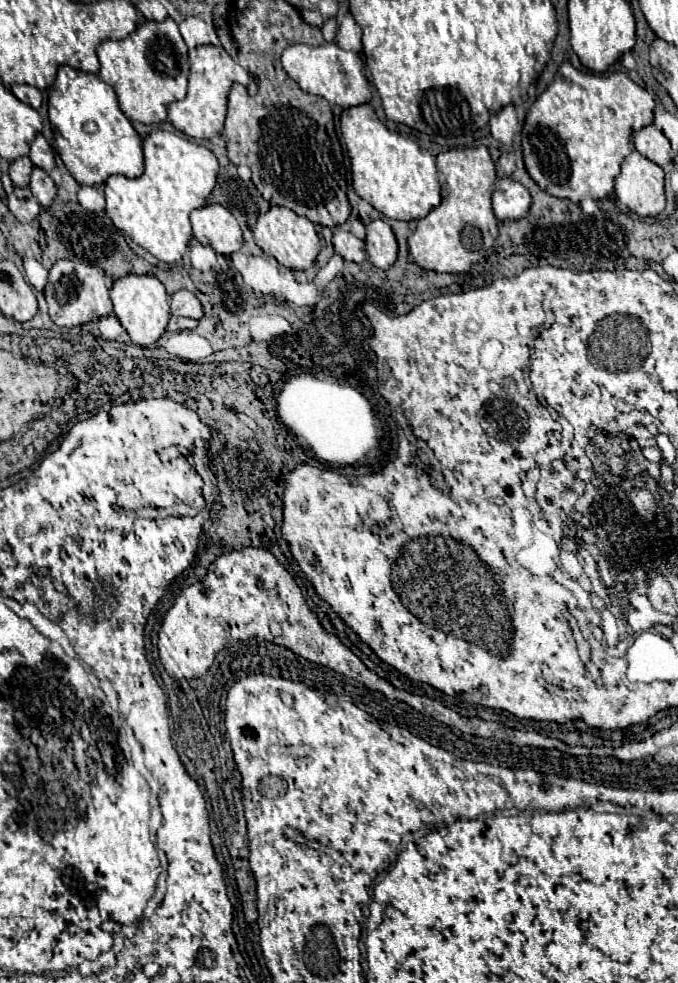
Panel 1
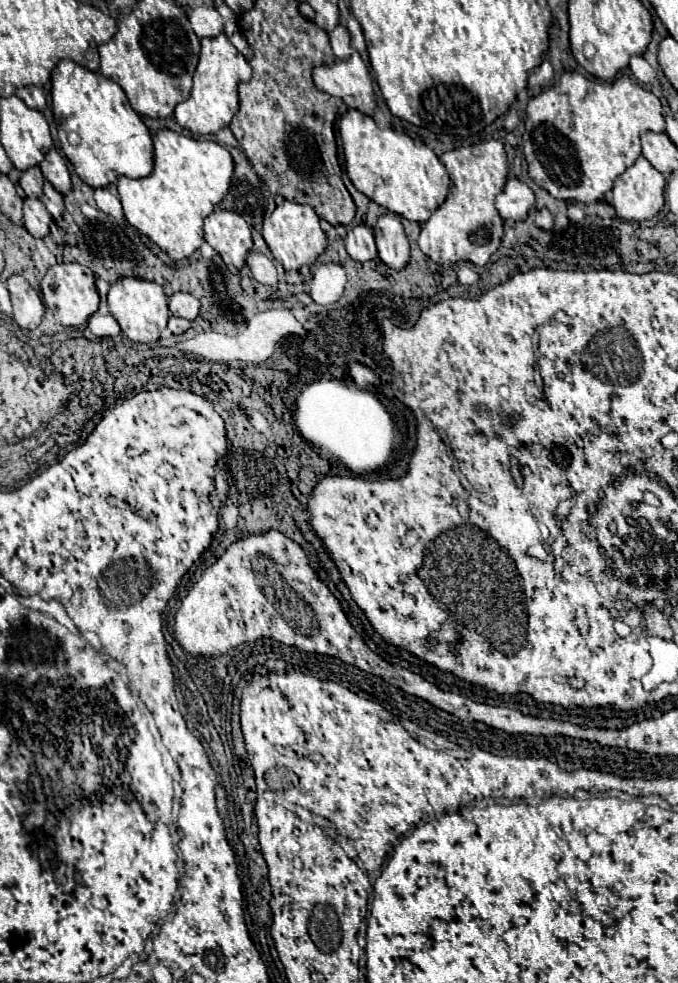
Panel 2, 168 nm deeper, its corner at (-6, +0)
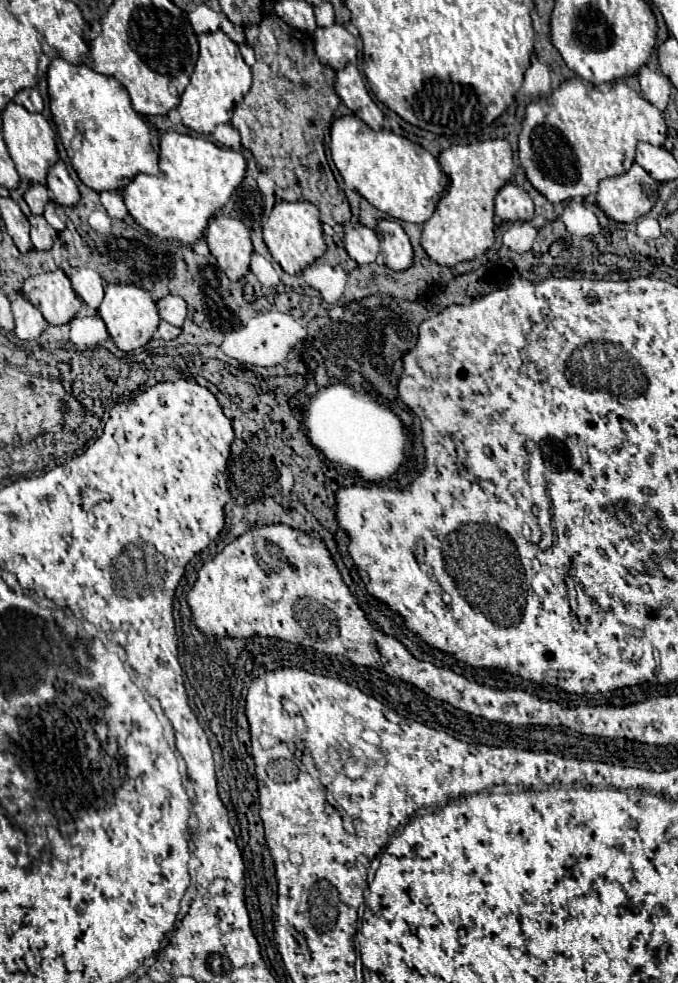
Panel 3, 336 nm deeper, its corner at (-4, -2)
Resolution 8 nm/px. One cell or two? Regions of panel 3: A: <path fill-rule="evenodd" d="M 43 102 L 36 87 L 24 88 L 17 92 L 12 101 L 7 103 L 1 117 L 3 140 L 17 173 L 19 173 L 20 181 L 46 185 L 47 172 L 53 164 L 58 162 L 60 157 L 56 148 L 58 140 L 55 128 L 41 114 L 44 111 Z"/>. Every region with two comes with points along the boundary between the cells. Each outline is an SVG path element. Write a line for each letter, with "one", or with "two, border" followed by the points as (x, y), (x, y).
A: two, border (11, 101), (22, 105), (29, 111), (40, 113)

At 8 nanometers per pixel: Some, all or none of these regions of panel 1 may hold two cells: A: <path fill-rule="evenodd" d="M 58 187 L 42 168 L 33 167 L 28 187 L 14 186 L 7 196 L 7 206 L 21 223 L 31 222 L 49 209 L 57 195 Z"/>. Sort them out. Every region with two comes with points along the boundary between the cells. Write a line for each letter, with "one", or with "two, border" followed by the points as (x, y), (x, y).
A: two, border (27, 187), (36, 198), (43, 210)

